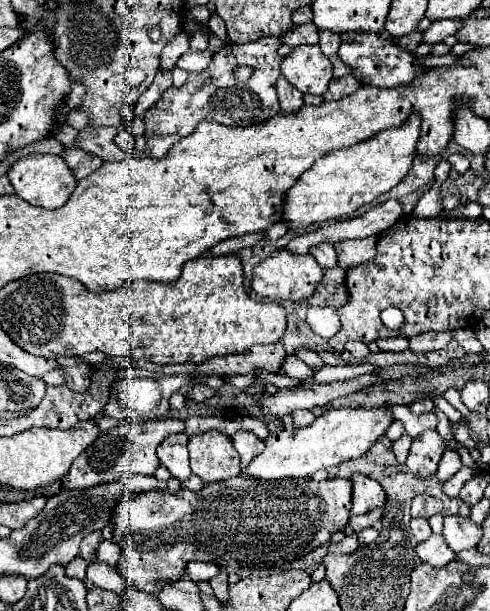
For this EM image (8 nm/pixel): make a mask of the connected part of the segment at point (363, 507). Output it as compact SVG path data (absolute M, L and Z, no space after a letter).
M352 474L352 482L352 514L366 514L386 504L386 492L376 480L364 474Z

